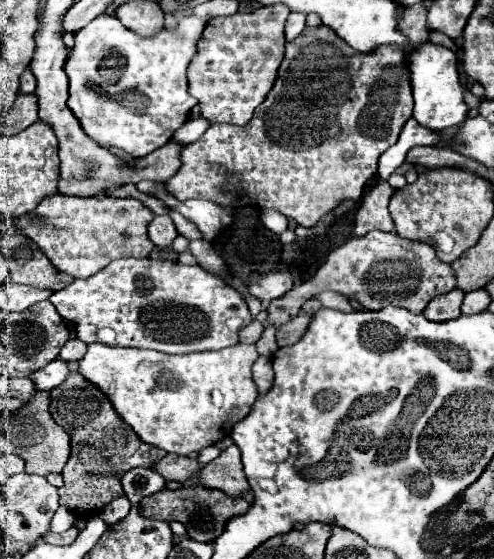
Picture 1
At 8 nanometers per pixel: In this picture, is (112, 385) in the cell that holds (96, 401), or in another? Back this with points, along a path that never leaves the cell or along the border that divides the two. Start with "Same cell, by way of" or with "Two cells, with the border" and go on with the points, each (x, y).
Two cells, with the border (77, 362), (77, 372), (86, 381), (96, 385), (106, 395), (112, 402), (116, 413), (122, 418), (122, 421), (130, 425), (142, 441), (162, 449)

